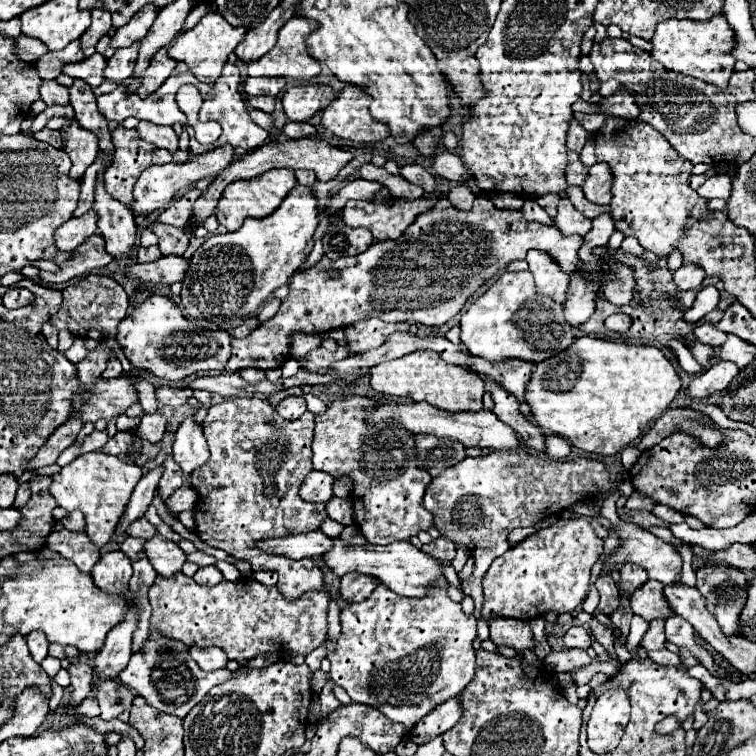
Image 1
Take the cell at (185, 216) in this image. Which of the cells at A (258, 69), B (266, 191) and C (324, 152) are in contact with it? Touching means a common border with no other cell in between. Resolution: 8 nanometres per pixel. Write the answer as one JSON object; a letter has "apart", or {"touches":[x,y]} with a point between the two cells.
{"A":"apart","B":"apart","C":{"touches":[193,208]}}

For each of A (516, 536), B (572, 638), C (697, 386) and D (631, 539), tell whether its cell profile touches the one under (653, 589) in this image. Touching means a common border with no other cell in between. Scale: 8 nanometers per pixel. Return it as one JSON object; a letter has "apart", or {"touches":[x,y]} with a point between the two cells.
{"A":"apart","B":"apart","C":"apart","D":{"touches":[659,581]}}

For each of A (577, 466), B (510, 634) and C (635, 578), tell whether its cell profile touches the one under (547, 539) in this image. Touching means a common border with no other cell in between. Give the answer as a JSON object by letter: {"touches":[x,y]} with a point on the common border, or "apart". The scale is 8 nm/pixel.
{"A":{"touches":[482,588]},"B":{"touches":[507,617]},"C":"apart"}

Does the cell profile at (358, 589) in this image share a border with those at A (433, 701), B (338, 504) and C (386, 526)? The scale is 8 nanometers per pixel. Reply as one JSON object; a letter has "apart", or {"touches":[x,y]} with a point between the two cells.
{"A":{"touches":[365,598]},"B":"apart","C":"apart"}

